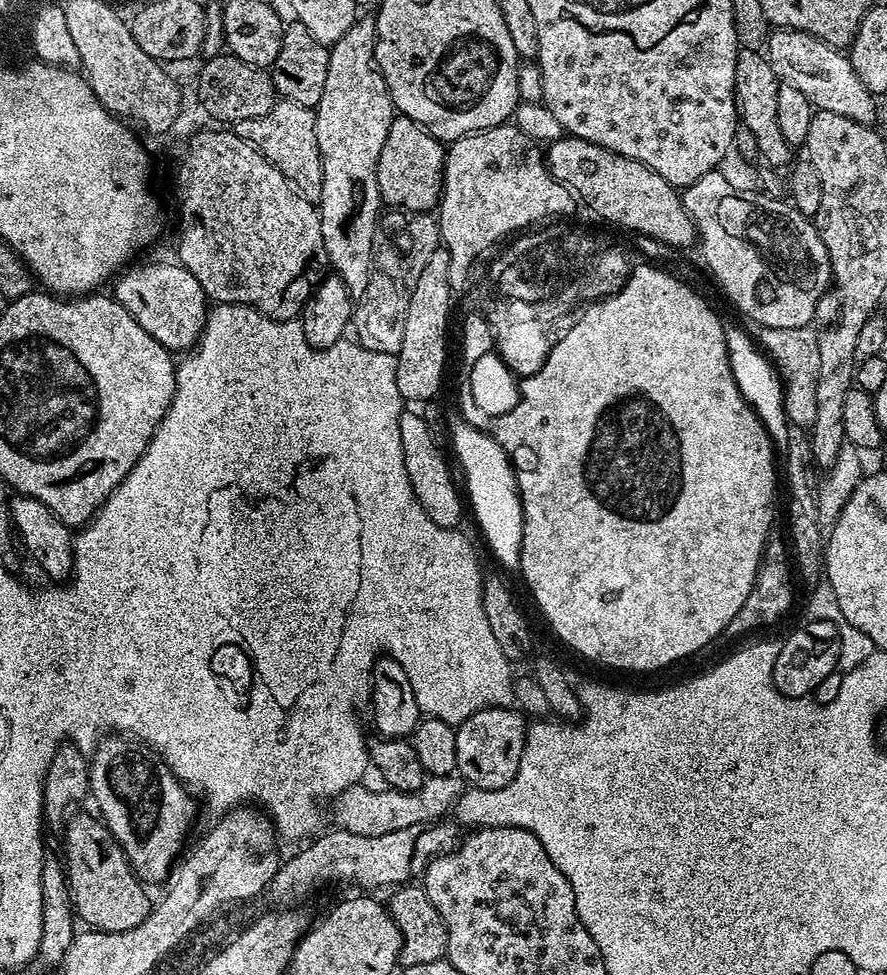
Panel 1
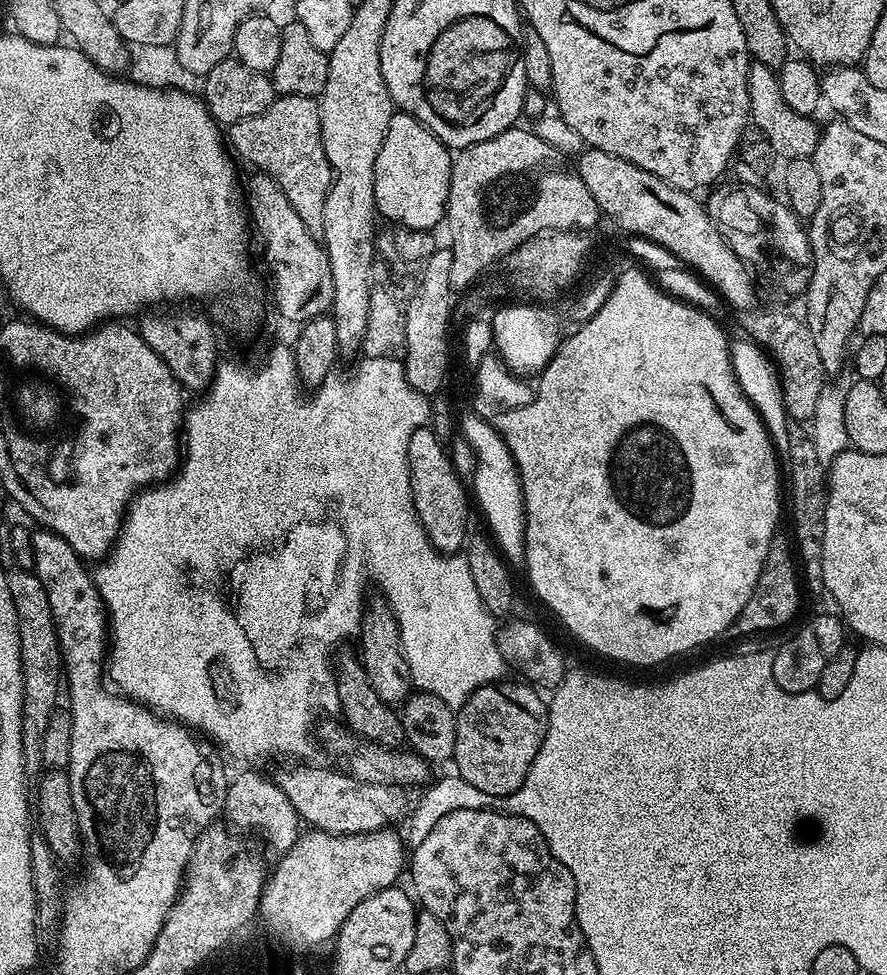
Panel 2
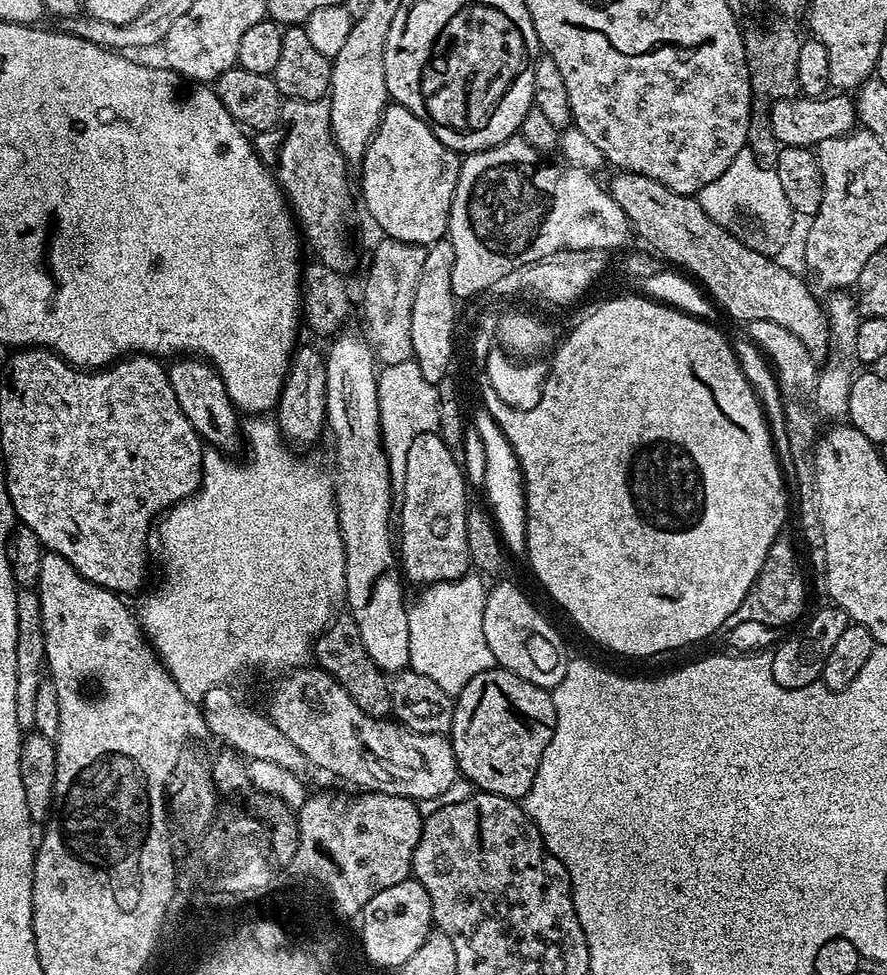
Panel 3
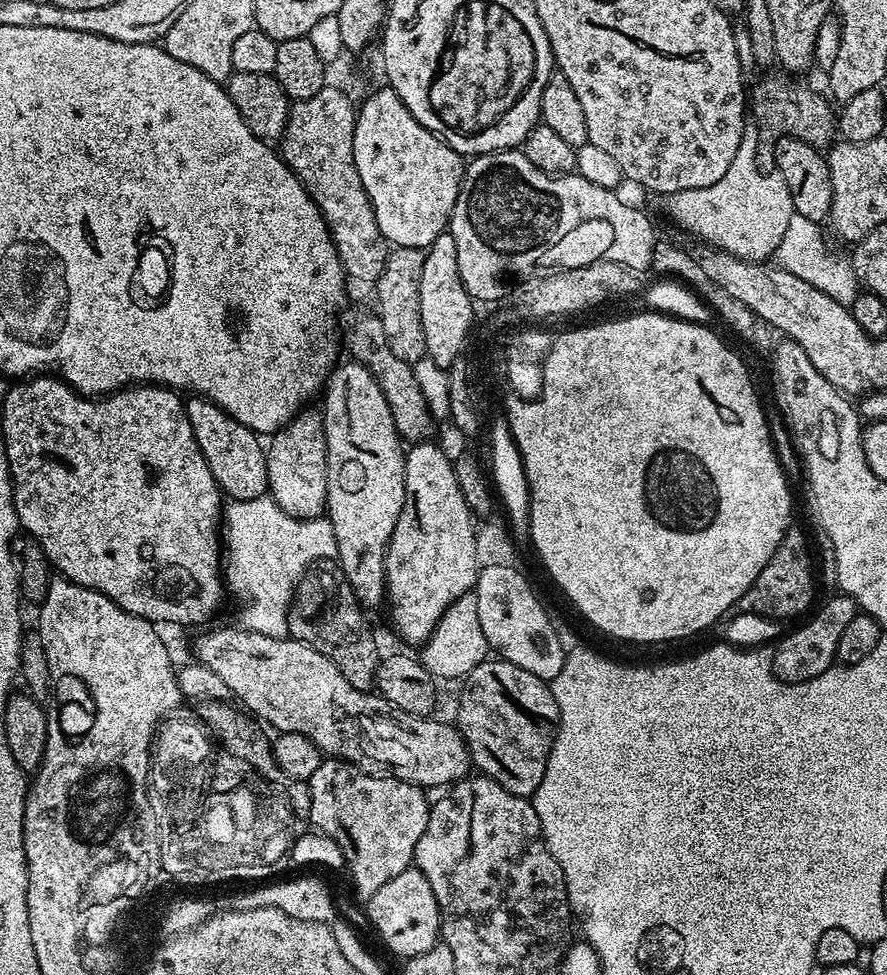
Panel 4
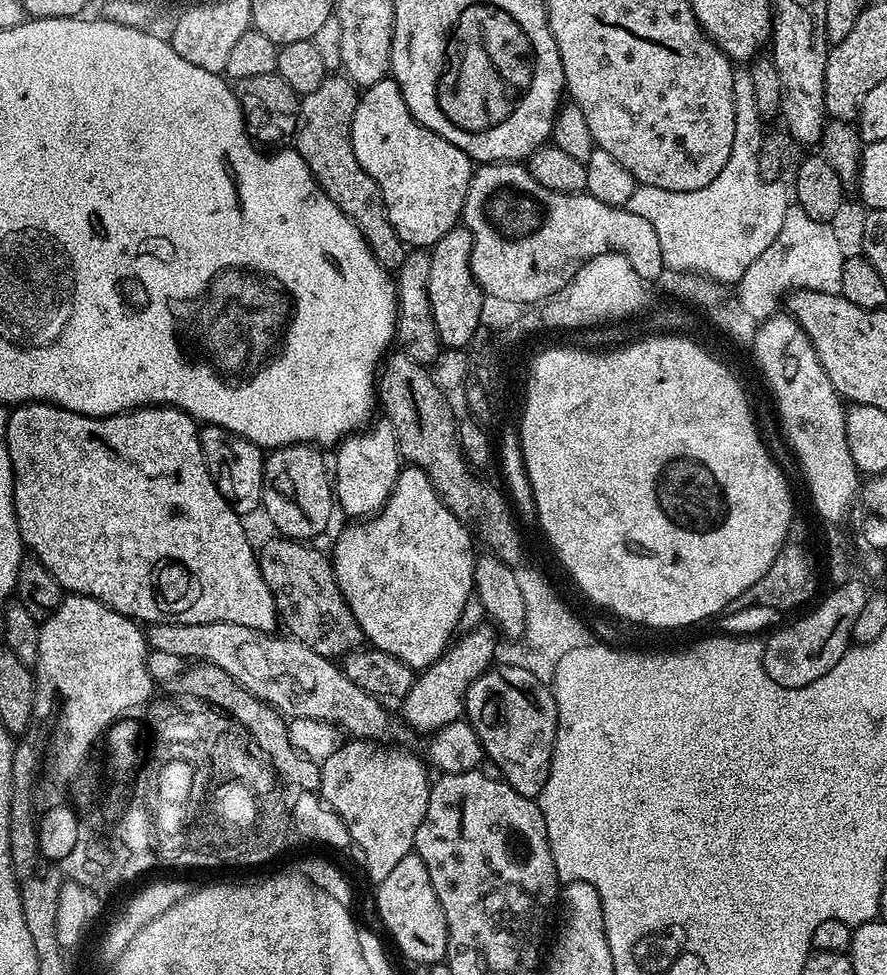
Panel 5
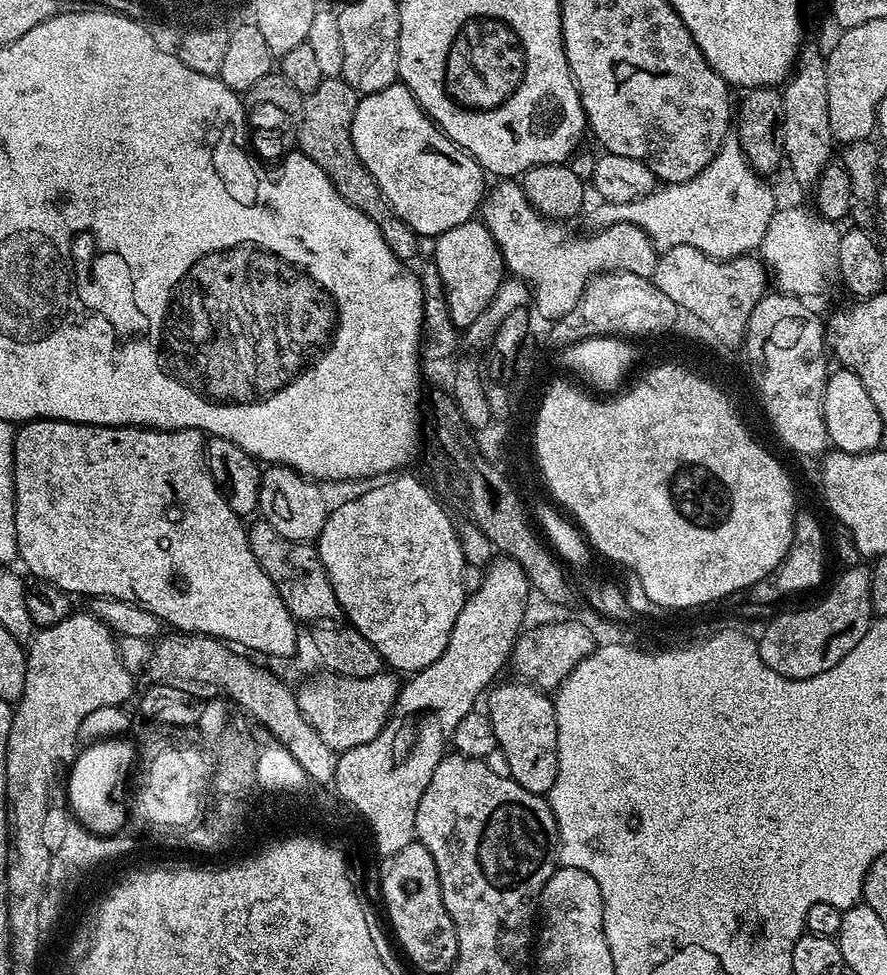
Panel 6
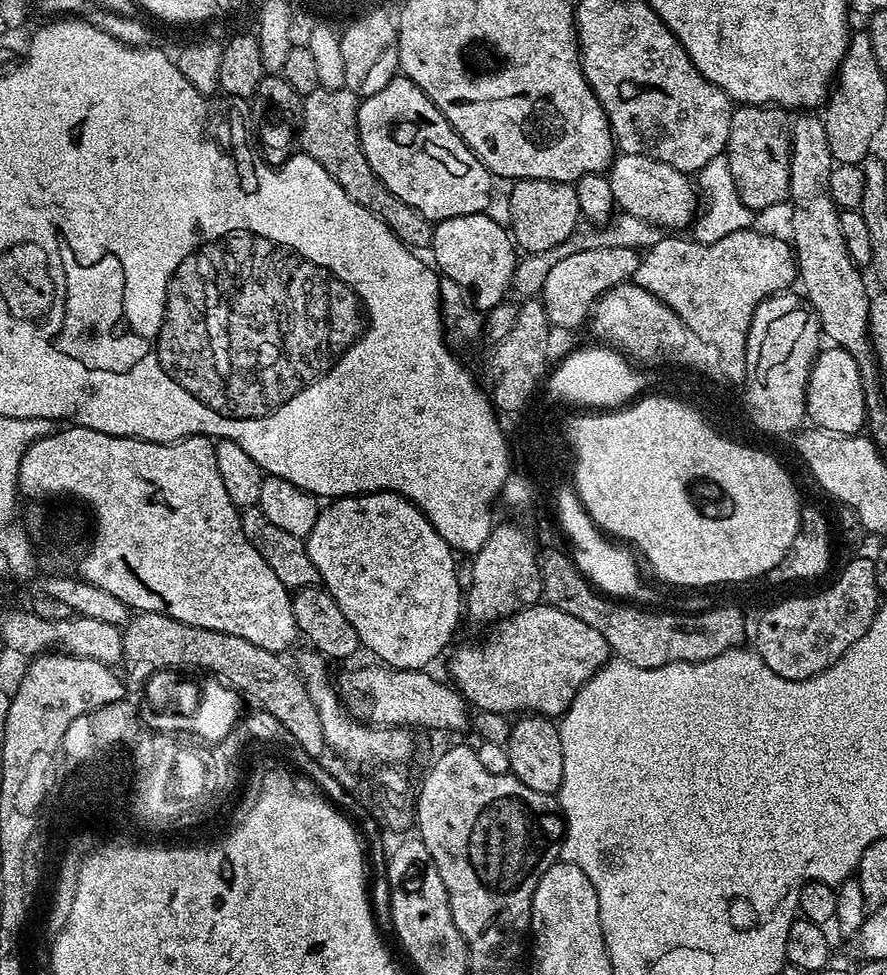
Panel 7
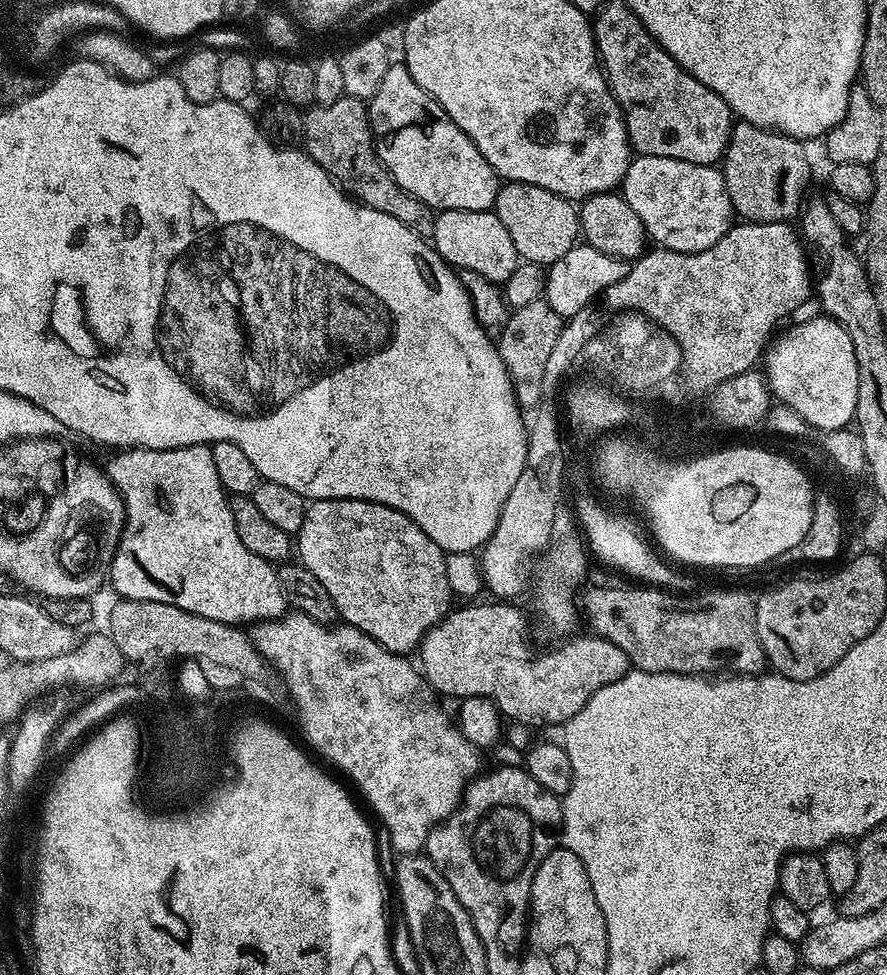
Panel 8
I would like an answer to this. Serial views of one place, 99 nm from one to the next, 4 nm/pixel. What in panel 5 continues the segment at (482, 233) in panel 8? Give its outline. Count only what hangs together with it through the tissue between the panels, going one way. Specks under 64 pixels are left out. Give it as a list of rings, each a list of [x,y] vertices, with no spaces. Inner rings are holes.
[[[463,226],[450,229],[446,234],[442,234],[442,238],[438,238],[438,242],[432,245],[430,251],[432,257],[430,258],[428,293],[438,338],[444,348],[467,349],[479,330],[485,297],[470,266],[470,254],[472,253],[470,230]]]

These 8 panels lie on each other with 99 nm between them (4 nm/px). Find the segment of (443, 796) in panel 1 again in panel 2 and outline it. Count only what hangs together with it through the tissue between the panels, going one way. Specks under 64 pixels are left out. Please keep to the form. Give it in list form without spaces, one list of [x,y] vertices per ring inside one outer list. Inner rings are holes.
[[[288,768],[275,775],[274,780],[293,803],[299,819],[318,832],[332,832],[336,836],[377,832],[380,828],[395,825],[395,820],[403,821],[410,811],[407,787],[358,781],[344,770]]]

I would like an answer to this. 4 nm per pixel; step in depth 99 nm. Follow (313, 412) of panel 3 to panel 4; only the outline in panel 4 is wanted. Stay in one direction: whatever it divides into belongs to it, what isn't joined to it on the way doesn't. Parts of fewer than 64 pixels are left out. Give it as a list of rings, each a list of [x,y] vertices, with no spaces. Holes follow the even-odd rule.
[[[305,411],[288,421],[267,441],[268,492],[272,501],[296,520],[315,520],[325,515],[328,506],[328,455],[324,422],[319,415]]]

